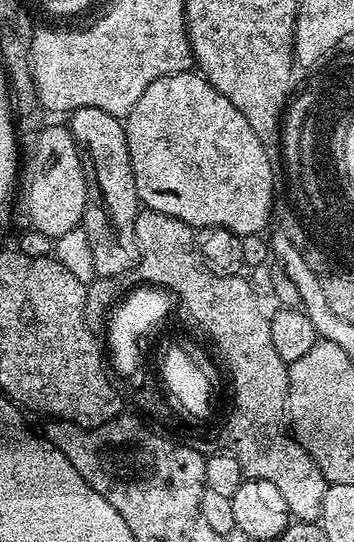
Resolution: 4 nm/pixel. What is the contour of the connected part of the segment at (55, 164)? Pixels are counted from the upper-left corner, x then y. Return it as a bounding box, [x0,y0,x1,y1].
[23,124,87,238]

